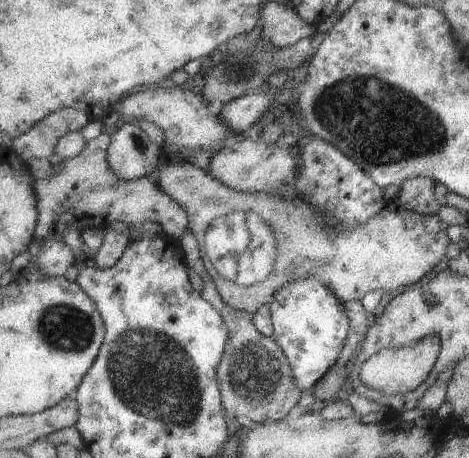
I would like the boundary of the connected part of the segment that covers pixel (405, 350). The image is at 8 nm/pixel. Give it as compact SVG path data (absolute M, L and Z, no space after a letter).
M439 336L424 338L421 343L412 346L401 346L401 348L389 348L371 356L365 364L360 366L359 378L367 388L381 392L389 396L405 394L423 384L431 370L437 364L437 354L441 352L442 342Z

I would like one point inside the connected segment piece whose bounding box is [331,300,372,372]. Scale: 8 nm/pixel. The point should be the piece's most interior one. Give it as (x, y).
(359, 325)

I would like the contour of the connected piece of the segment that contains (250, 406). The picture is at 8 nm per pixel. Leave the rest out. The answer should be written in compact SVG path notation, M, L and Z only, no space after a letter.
M185 230L181 242L185 262L200 276L204 282L202 288L203 298L206 298L225 319L227 326L231 328L231 342L218 368L218 383L222 394L222 402L229 416L236 417L243 414L246 418L261 423L270 419L271 421L282 421L289 417L291 408L299 405L303 398L303 390L295 382L295 374L290 366L288 358L274 337L261 334L245 310L237 310L227 304L219 294L215 281L211 278L209 270L205 266L202 257L202 248L198 238L191 232Z

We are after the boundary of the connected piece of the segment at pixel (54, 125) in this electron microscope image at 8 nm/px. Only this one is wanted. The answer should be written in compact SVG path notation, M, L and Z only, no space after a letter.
M64 108L35 125L29 132L14 139L12 147L21 160L49 158L57 142L66 134L81 132L92 117L86 109Z

